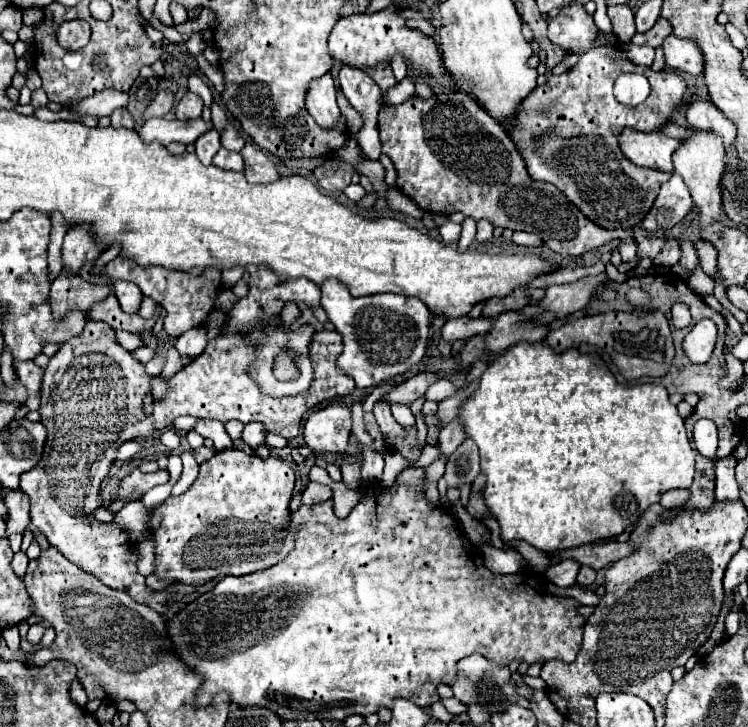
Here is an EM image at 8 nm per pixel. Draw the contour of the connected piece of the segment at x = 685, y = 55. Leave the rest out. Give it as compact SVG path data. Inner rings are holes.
M670 34L664 44L664 56L666 64L676 70L684 70L688 74L702 74L704 72L704 54L700 52L700 46L696 40L688 38L682 40L676 34Z

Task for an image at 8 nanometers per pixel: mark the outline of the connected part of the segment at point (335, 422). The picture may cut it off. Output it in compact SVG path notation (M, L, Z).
M332 404L316 410L304 424L304 440L316 452L344 452L350 440L350 408Z

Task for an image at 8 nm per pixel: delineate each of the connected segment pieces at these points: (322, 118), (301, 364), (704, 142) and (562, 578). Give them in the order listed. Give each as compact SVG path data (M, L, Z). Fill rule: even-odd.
M330 74L314 80L308 86L306 110L320 128L336 128L340 120L340 110L336 104L336 86Z
M250 266L248 274L250 274L248 294L244 298L240 298L230 308L230 314L228 314L226 322L222 324L222 328L220 328L220 334L222 336L248 336L248 338L256 340L256 344L254 344L254 360L252 360L252 364L248 368L248 374L252 376L252 380L256 380L256 384L260 386L260 390L266 396L284 398L284 396L304 394L304 392L308 392L308 388L312 384L312 378L314 378L314 368L312 368L312 362L310 362L310 356L308 356L308 348L310 348L310 342L312 342L312 336L314 336L316 330L314 330L312 324L302 324L298 330L280 328L276 324L276 318L278 318L280 310L284 308L284 304L288 300L304 302L306 306L320 306L320 288L316 284L312 284L312 280L304 280L304 278L288 280L288 282L280 284L280 280L264 266L256 266L256 268ZM284 348L290 348L290 350L298 352L298 356L302 356L302 358L298 358L298 368L300 368L298 382L278 382L274 378L274 374L272 374L274 358Z
M692 130L692 136L684 140L684 146L674 152L674 172L680 174L692 194L692 200L698 208L698 228L706 230L712 224L718 224L722 214L722 194L720 194L720 180L724 176L724 146L720 136L712 132L698 132Z
M562 560L562 562L556 562L552 564L548 570L546 570L546 578L556 584L556 586L562 586L562 588L568 588L576 582L576 574L578 574L578 568L580 564L574 562L574 560Z

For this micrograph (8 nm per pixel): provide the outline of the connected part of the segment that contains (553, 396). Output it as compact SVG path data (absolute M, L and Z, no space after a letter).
M520 342L514 348L508 348L504 354L500 354L496 360L492 360L486 368L486 372L480 378L480 386L472 396L468 396L462 406L458 408L456 420L460 422L464 434L468 440L472 440L480 450L480 470L486 476L486 488L484 488L484 502L490 514L500 524L500 538L504 542L512 540L526 540L534 548L542 552L554 552L554 550L566 550L576 548L582 544L590 544L596 540L608 540L624 532L626 526L632 526L638 516L654 502L660 500L660 496L666 490L672 488L690 488L694 480L694 452L690 448L684 420L680 418L676 406L668 402L668 392L660 384L636 384L636 386L622 386L614 380L612 372L606 368L606 364L598 356L586 356L578 350L566 350L562 354L556 354L544 342Z

